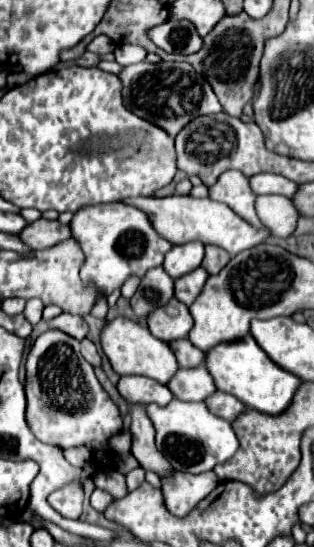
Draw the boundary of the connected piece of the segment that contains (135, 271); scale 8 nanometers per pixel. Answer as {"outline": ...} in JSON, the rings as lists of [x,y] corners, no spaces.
{"outline":[[[116,203],[116,205],[92,205],[88,209],[78,209],[70,221],[72,237],[78,239],[86,263],[80,271],[86,283],[94,283],[100,291],[110,295],[114,289],[122,287],[122,283],[130,275],[144,277],[144,273],[152,267],[160,267],[164,255],[172,249],[164,237],[160,237],[150,225],[146,213],[136,207]]]}

